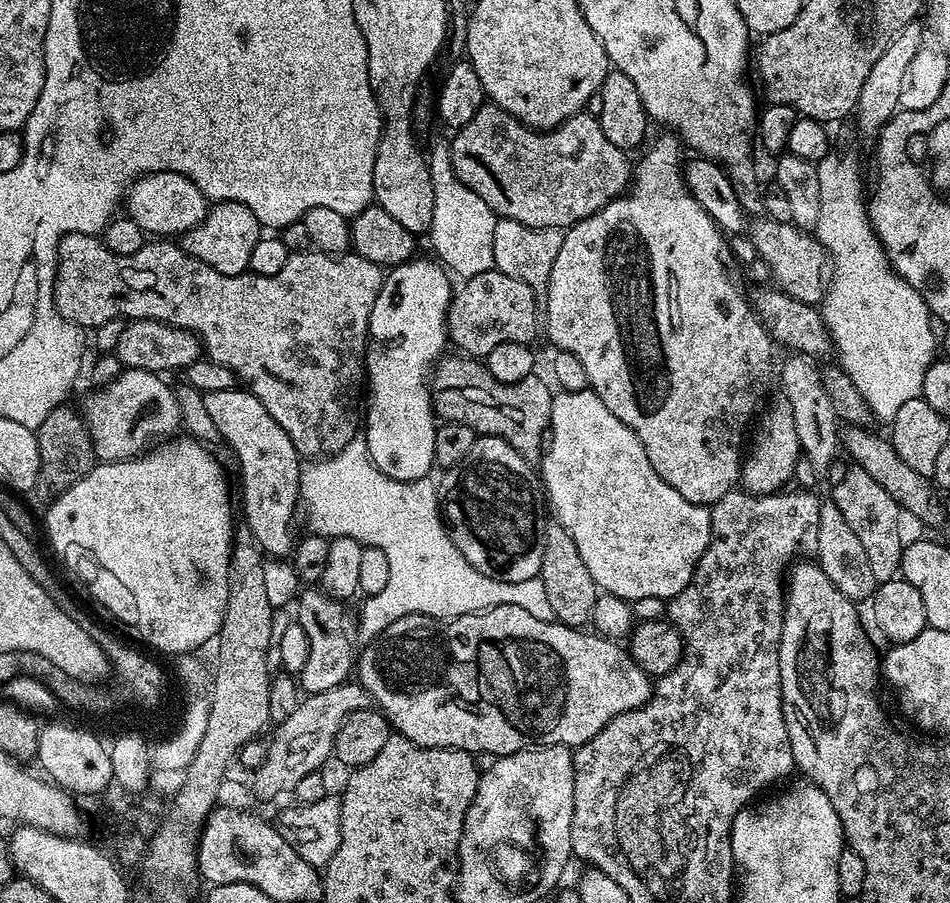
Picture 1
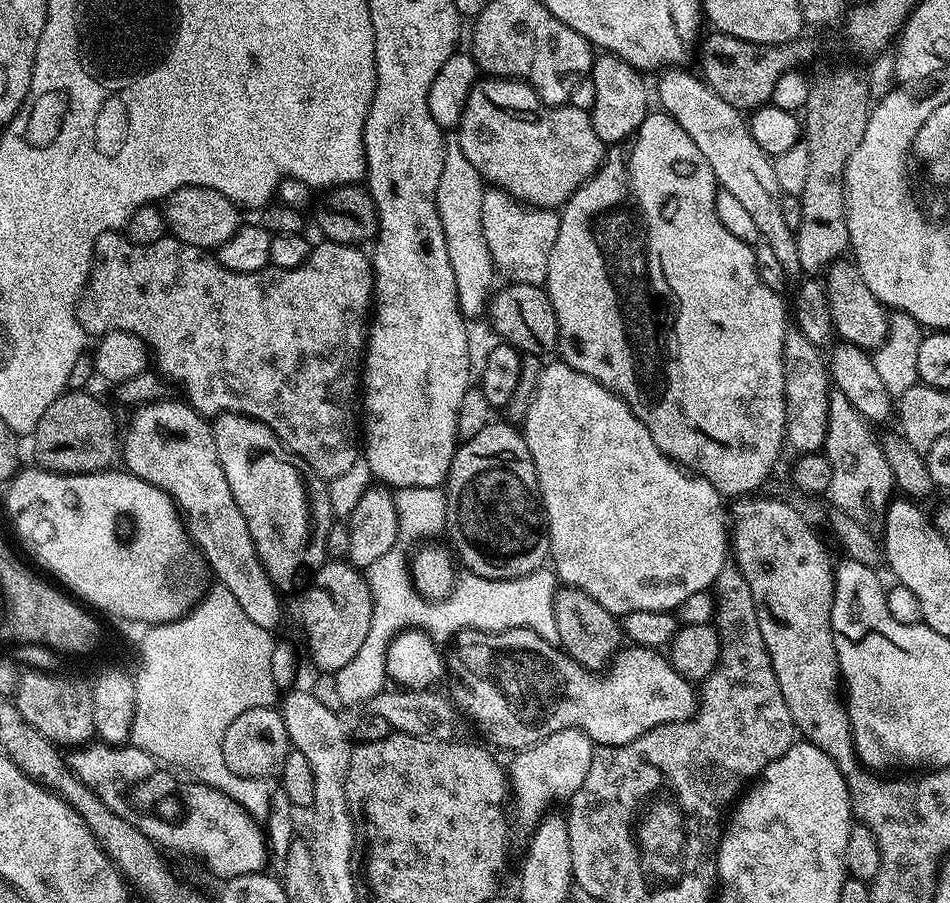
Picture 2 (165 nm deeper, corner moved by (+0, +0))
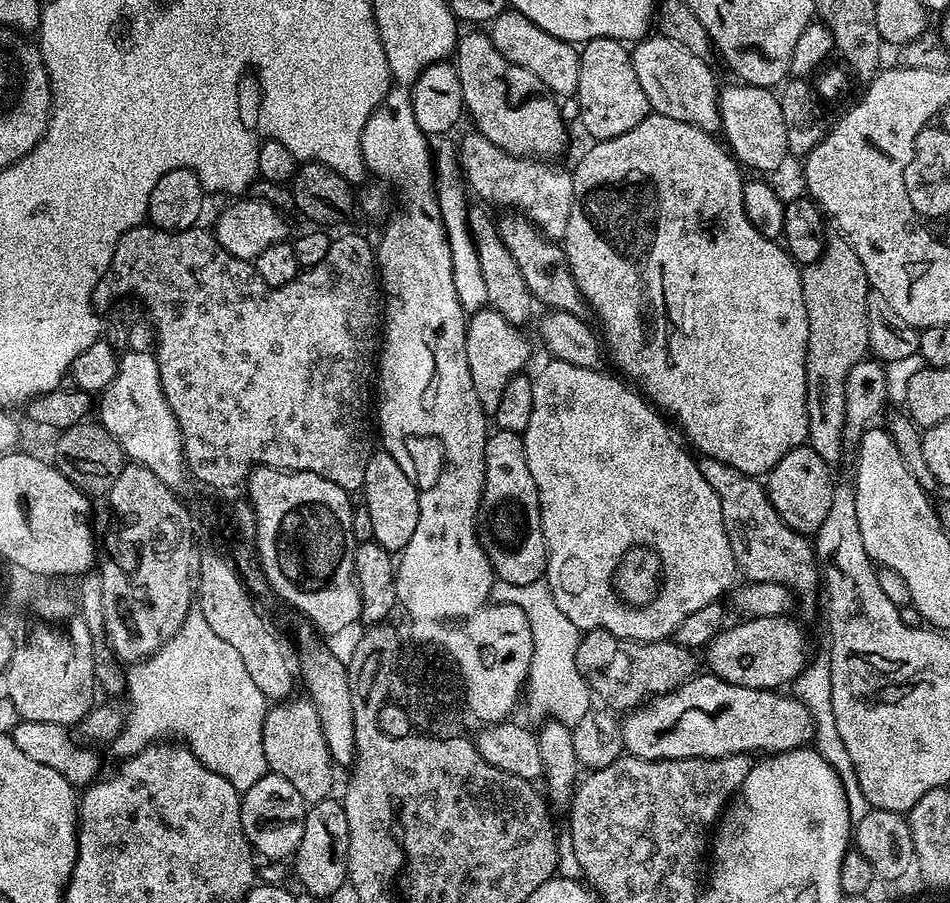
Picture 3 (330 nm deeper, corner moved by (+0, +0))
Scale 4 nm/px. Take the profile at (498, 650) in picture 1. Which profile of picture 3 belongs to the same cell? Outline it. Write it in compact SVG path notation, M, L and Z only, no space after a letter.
M697 674L672 692L653 696L643 706L635 707L623 717L624 747L643 760L716 760L720 756L738 756L748 752L775 754L803 748L813 739L810 710L791 694L785 696L767 688L747 688L726 682L711 674Z

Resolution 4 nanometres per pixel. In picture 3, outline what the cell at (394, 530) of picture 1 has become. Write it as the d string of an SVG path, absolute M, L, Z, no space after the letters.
M497 579L492 586L491 599L498 604L511 604L513 608L520 608L530 622L534 649L534 662L527 678L530 688L544 695L555 719L569 726L582 722L582 714L592 711L594 707L594 693L578 670L576 661L582 632L574 626L574 622L570 622L570 618L566 618L566 614L562 614L547 583L539 579L529 584L511 584Z

